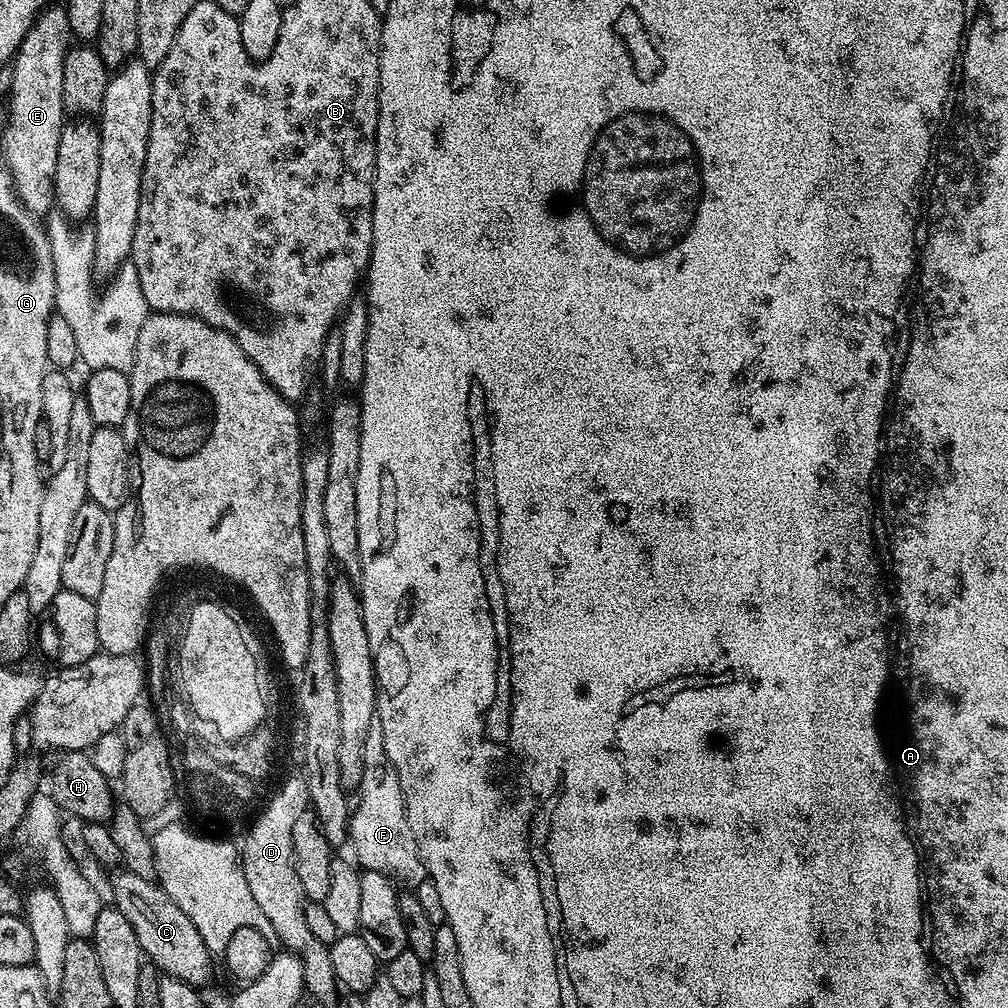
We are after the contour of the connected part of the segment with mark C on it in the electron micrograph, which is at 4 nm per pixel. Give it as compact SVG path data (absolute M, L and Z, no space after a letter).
M127 870L117 871L113 876L116 877L112 880L111 903L133 924L143 955L163 975L178 978L197 990L203 989L203 984L212 980L214 954L202 942L202 934L198 934L194 922L182 914L182 906L176 906L156 880L138 878L138 874Z

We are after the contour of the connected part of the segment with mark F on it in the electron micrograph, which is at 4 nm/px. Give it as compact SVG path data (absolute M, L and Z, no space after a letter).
M377 719L370 722L370 730L366 733L366 747L362 750L362 782L358 795L360 805L357 808L355 805L348 822L350 848L356 851L355 863L361 869L380 872L401 885L404 883L404 886L422 883L428 871L420 856L414 830L410 830L400 779L390 758L386 758L382 726Z

